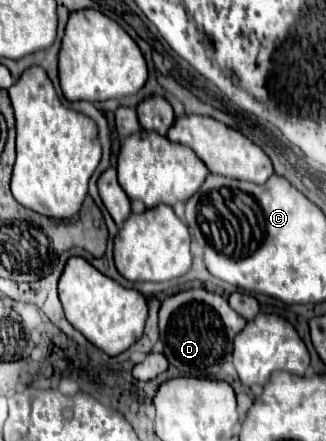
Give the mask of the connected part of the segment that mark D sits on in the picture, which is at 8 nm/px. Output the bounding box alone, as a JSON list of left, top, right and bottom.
[160,289,246,379]

